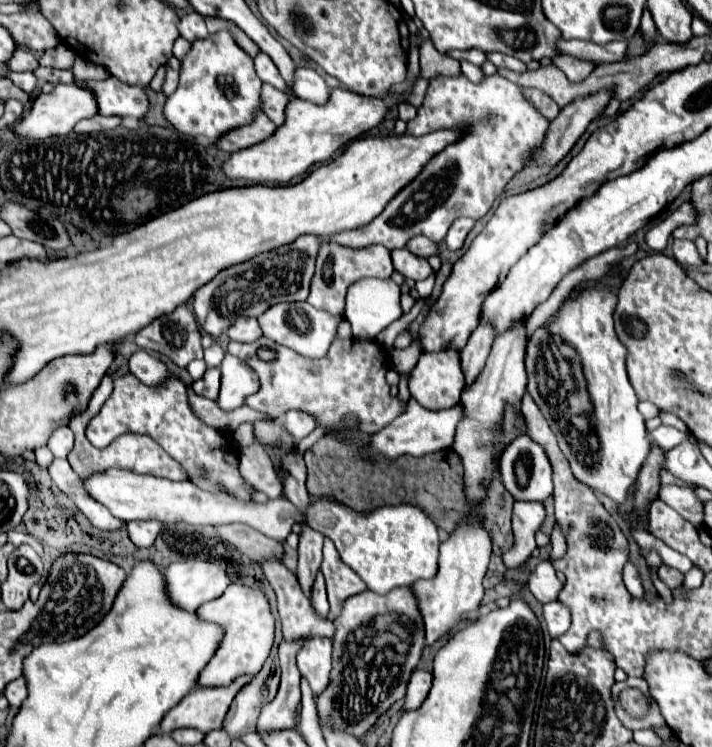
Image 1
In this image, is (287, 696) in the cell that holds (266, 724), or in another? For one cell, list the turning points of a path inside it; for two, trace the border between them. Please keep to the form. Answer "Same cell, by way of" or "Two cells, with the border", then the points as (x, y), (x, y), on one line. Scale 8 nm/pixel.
Same cell, by way of (274, 708)

